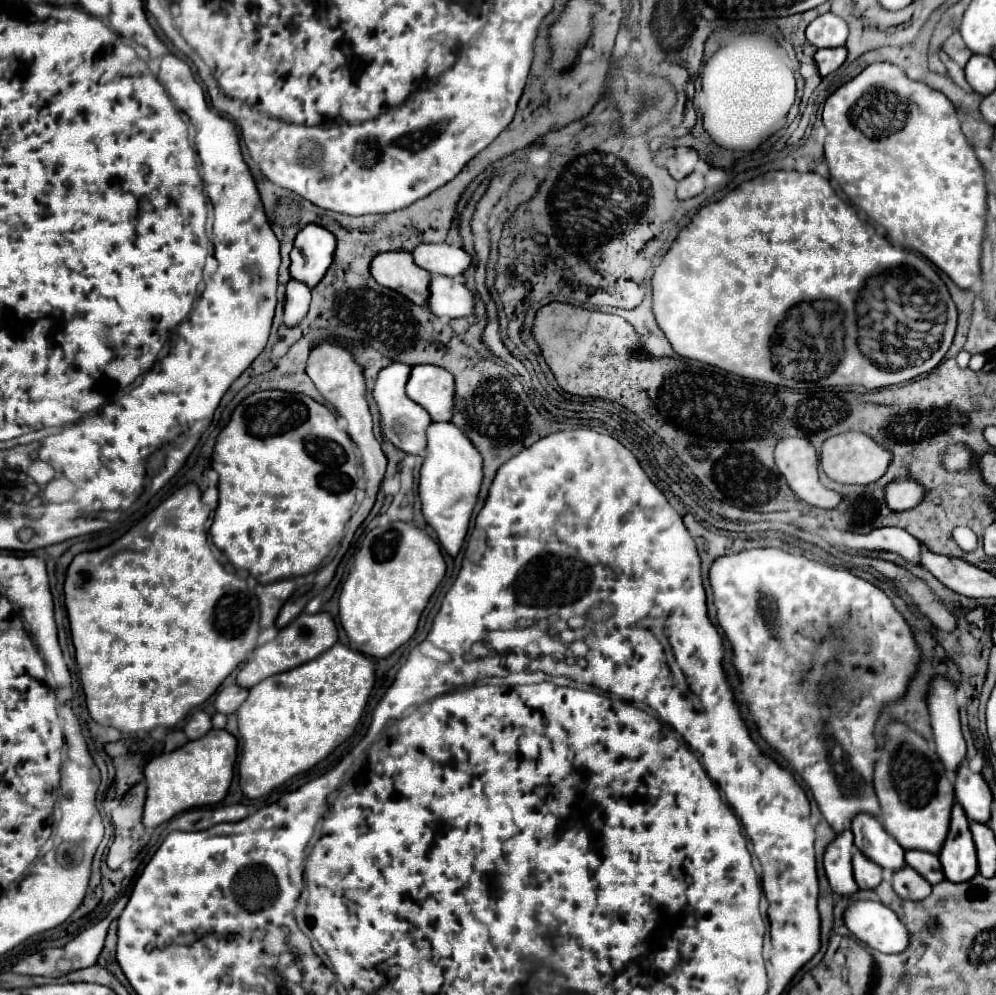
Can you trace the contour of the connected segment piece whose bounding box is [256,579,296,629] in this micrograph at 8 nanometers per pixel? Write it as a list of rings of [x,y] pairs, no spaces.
[[[292,579],[268,583],[268,585],[256,585],[256,595],[260,601],[260,613],[262,613],[262,617],[260,617],[262,629],[274,625],[278,611],[292,597],[294,591],[296,591],[296,583]]]

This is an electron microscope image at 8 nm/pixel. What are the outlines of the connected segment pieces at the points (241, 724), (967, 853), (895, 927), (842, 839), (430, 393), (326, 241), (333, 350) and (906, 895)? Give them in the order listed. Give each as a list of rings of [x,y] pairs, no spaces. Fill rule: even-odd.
[[[336,643],[302,667],[254,685],[250,697],[242,703],[242,709],[238,709],[238,729],[242,735],[242,759],[238,769],[244,795],[258,799],[286,779],[326,759],[354,733],[372,687],[372,661],[342,643]]]
[[[958,803],[952,807],[948,837],[946,837],[938,857],[940,857],[940,863],[944,869],[944,877],[954,883],[968,881],[978,871],[970,823],[966,819],[964,809]]]
[[[858,899],[844,909],[844,925],[870,949],[902,953],[908,947],[908,931],[892,909],[878,901]]]
[[[840,831],[828,845],[824,853],[824,869],[828,883],[836,895],[850,895],[858,891],[858,885],[852,875],[852,831]]]
[[[416,365],[406,385],[406,393],[430,413],[432,421],[452,421],[454,377],[446,369]]]
[[[314,223],[306,225],[298,233],[294,249],[290,253],[292,259],[290,275],[298,277],[300,281],[306,281],[312,287],[318,285],[328,265],[332,263],[334,249],[336,249],[336,237],[328,229]]]
[[[322,341],[322,343],[318,343],[312,349],[312,353],[308,357],[308,369],[306,369],[306,373],[314,381],[316,389],[324,395],[324,399],[328,403],[332,403],[332,407],[338,411],[338,415],[346,421],[346,431],[348,431],[348,435],[352,437],[352,441],[360,449],[364,473],[368,477],[364,501],[360,503],[358,511],[352,515],[352,519],[346,525],[346,541],[350,541],[352,535],[354,535],[354,531],[368,517],[368,513],[370,513],[370,509],[372,509],[372,505],[376,501],[376,493],[378,493],[378,487],[380,487],[384,471],[386,471],[386,457],[384,457],[384,453],[380,449],[380,443],[376,441],[376,437],[372,433],[372,415],[368,411],[368,401],[366,401],[366,381],[364,381],[362,367],[356,363],[354,355],[348,349],[344,349],[344,347],[336,345],[336,343]]]
[[[904,865],[892,875],[892,887],[902,899],[912,901],[920,901],[932,891],[932,885],[926,879],[922,879],[910,865]]]

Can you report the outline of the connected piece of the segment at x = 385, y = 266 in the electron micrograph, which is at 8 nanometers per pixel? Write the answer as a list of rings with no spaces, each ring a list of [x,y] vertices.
[[[378,253],[370,263],[370,273],[382,287],[394,289],[416,305],[426,307],[426,285],[430,283],[430,275],[412,263],[410,253]]]

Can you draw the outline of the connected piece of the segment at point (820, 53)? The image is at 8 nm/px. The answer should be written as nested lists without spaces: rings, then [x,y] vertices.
[[[836,47],[836,49],[818,49],[816,51],[816,65],[820,71],[820,77],[826,77],[828,73],[836,71],[844,59],[846,59],[846,49],[844,47]]]

